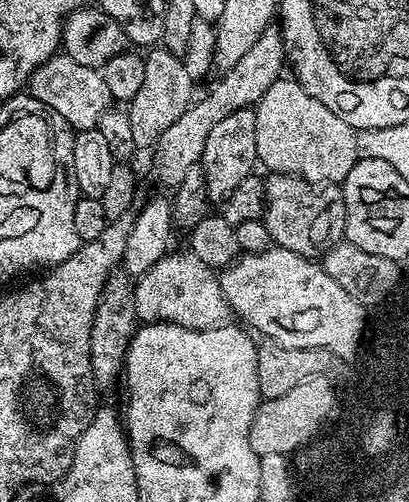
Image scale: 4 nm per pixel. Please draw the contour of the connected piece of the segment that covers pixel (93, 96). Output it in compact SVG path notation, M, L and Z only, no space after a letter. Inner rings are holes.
M56 54L39 65L39 69L31 75L29 94L49 110L61 114L61 118L65 118L65 122L69 122L75 130L96 127L113 104L100 69L81 66L62 54Z

